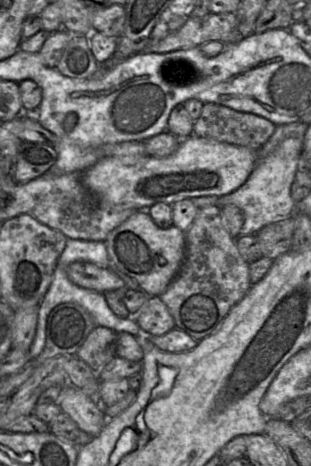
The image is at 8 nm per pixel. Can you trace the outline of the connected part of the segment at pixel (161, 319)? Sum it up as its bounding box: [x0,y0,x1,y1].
[134,296,175,336]

